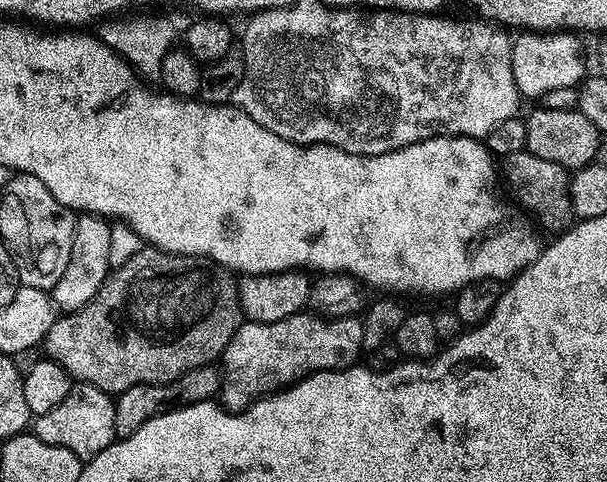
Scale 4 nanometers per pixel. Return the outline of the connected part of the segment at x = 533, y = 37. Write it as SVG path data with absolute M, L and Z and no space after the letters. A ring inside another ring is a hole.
M522 32L512 42L512 76L523 99L539 99L548 91L577 87L588 69L582 59L582 42L574 32Z

